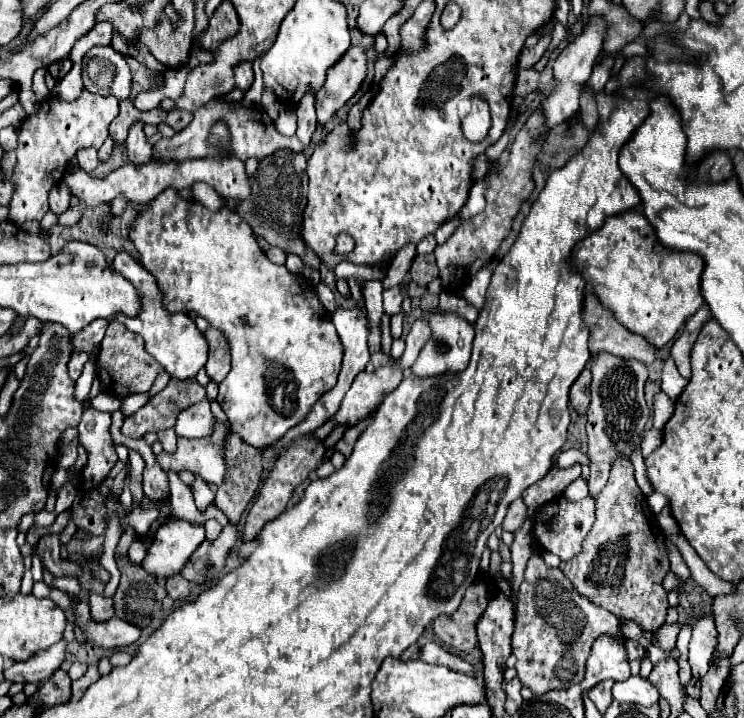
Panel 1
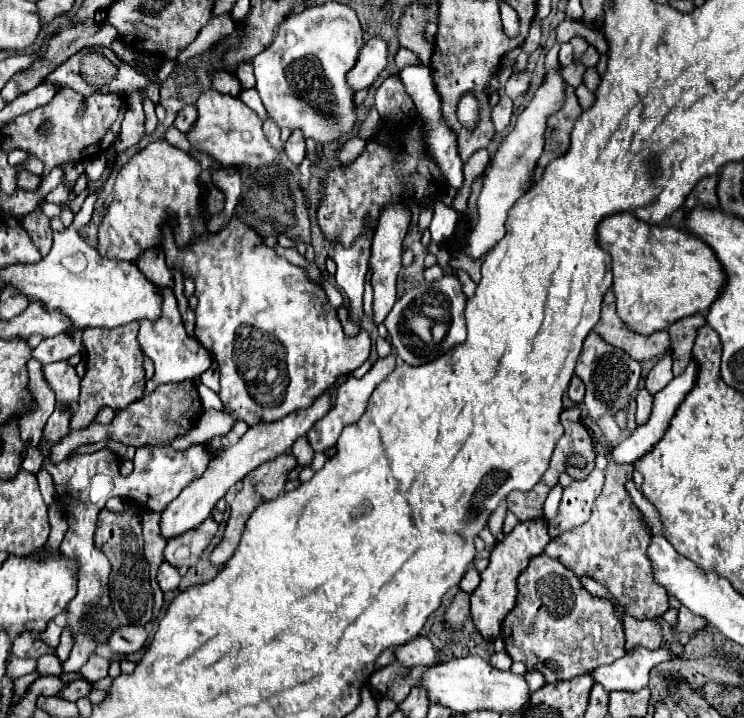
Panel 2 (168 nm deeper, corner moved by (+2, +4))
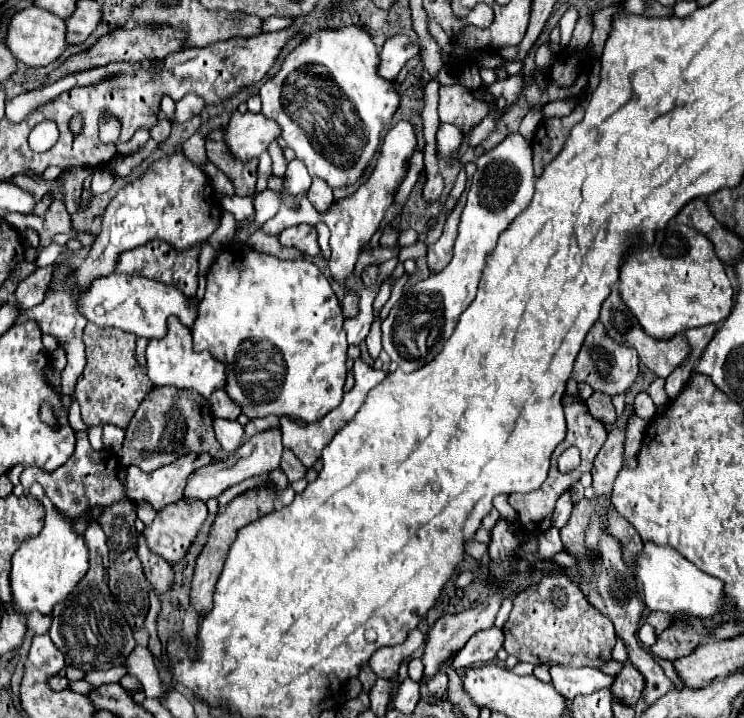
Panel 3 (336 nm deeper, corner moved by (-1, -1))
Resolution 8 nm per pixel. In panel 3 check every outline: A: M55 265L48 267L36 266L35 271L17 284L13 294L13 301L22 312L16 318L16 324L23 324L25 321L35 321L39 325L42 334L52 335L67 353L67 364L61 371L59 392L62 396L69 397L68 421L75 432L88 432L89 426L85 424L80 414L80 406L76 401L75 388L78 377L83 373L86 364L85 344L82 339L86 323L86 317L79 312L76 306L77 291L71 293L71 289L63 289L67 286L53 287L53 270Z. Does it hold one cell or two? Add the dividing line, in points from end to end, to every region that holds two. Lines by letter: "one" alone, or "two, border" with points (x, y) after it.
A: two, border (52, 286), (41, 301), (31, 308), (22, 310)

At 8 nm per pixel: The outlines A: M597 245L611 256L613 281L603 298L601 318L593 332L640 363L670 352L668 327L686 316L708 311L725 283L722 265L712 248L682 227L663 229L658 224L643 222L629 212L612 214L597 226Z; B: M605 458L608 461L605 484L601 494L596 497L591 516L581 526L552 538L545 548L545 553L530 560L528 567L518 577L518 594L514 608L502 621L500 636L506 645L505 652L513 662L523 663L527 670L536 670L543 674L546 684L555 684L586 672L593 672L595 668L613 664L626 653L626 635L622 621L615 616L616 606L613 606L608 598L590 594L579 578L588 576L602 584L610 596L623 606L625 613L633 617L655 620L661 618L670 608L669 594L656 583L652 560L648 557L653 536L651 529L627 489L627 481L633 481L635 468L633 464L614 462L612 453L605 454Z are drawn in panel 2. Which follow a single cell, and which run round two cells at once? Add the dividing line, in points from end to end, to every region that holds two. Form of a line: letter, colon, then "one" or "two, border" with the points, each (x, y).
A: two, border (611, 288), (614, 295), (616, 313), (628, 328), (645, 334), (662, 329), (666, 330)
B: two, border (545, 553), (560, 561), (578, 578)

